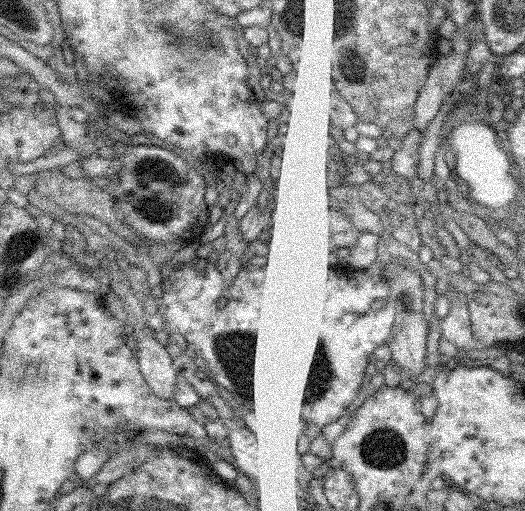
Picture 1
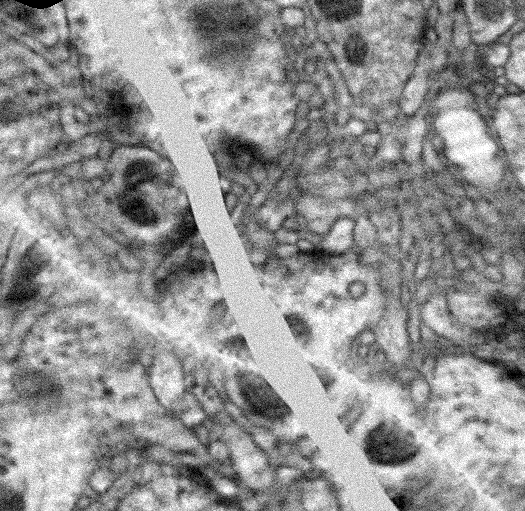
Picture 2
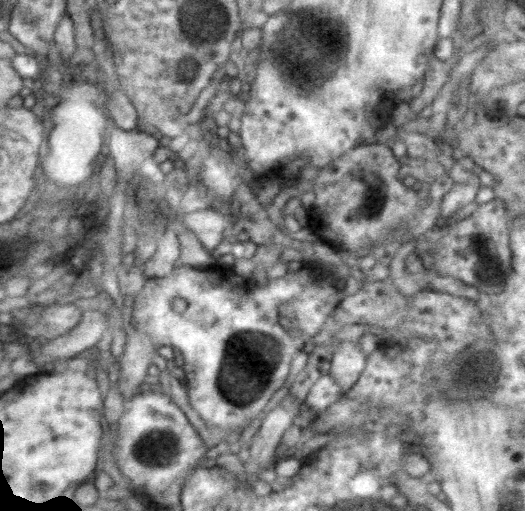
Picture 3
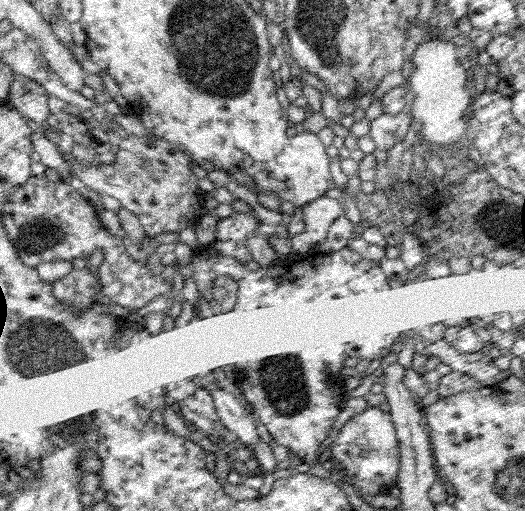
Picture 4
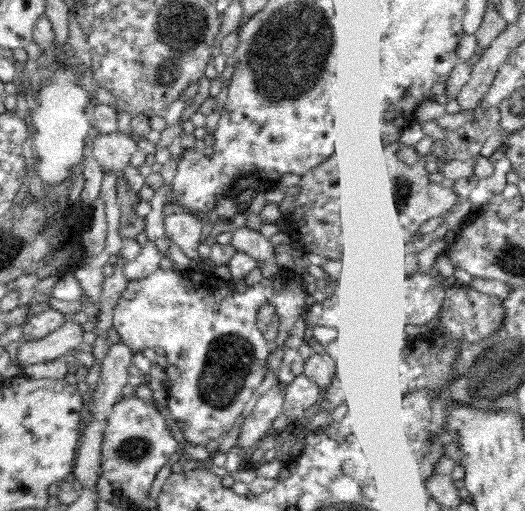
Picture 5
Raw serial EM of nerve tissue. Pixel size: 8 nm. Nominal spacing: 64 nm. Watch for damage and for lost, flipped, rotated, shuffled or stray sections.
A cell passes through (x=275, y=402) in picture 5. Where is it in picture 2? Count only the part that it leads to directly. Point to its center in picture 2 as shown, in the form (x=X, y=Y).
(x=251, y=463)

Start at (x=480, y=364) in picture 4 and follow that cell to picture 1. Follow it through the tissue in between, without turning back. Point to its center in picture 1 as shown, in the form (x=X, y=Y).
(x=456, y=327)

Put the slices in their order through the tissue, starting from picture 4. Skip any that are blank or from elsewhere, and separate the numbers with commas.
4, 5, 3, 2, 1

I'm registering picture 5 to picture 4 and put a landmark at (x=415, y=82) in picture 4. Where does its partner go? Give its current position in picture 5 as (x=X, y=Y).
(x=85, y=101)

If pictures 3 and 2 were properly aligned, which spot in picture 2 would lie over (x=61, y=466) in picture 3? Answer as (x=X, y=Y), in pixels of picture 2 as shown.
(x=482, y=447)

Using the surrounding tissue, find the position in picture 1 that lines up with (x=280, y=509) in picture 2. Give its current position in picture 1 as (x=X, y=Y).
(x=304, y=496)

